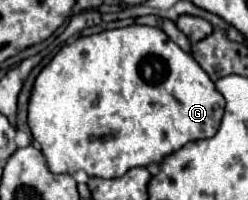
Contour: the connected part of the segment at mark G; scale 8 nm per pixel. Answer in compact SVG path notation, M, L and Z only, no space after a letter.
M148 25L106 29L64 45L38 73L28 101L28 127L34 141L42 143L48 169L56 175L84 171L102 179L122 177L138 165L160 163L162 157L188 141L212 137L220 127L222 115L224 97L192 55L184 53L162 29Z

